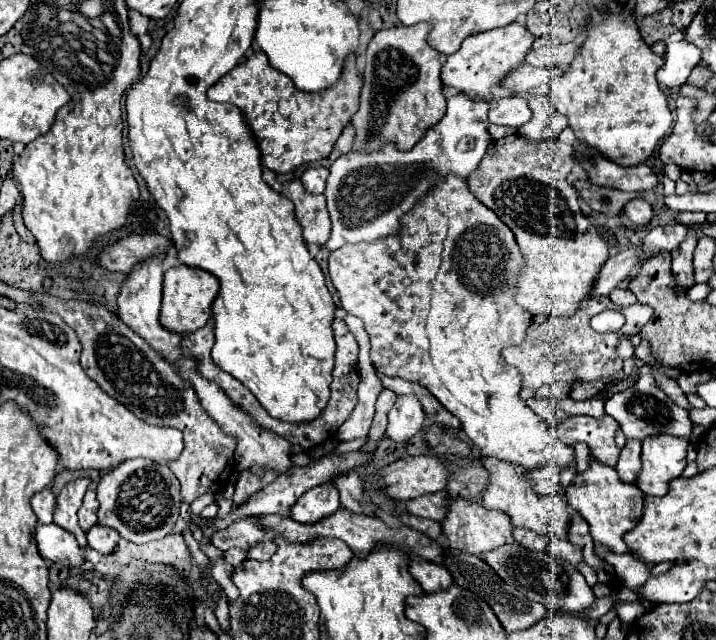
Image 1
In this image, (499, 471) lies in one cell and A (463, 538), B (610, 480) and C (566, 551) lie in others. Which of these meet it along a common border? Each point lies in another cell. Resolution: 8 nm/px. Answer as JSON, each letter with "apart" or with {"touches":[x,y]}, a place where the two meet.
{"A":{"touches":[500,511]},"B":{"touches":[567,502]},"C":{"touches":[558,538]}}

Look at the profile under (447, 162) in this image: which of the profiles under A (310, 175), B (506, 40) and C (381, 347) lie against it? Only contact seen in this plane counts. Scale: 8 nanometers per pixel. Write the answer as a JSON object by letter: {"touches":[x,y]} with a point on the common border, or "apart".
{"A":{"touches":[325,180]},"B":{"touches":[474,99]},"C":{"touches":[404,215]}}

